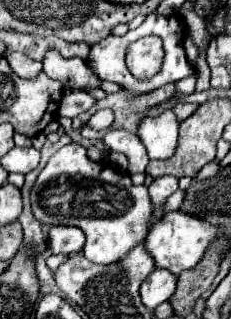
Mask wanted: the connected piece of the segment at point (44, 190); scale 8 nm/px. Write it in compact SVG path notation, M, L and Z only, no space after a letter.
M69 143L61 147L47 163L47 167L39 173L33 191L31 191L33 215L43 225L75 225L85 231L87 245L83 247L83 255L97 265L111 265L125 259L135 245L139 245L147 237L149 223L153 221L153 201L145 185L131 185L127 173L119 173L109 165L95 163L87 157L87 149L79 143Z

